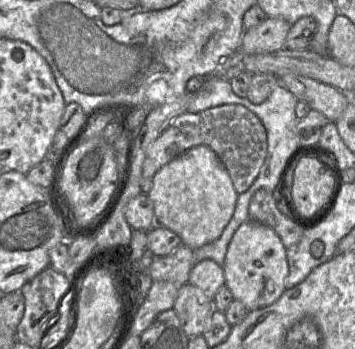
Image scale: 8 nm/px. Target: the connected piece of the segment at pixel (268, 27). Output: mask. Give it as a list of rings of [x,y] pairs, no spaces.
[[[268,17],[260,25],[245,30],[241,54],[262,54],[283,49],[291,26],[281,18]]]

